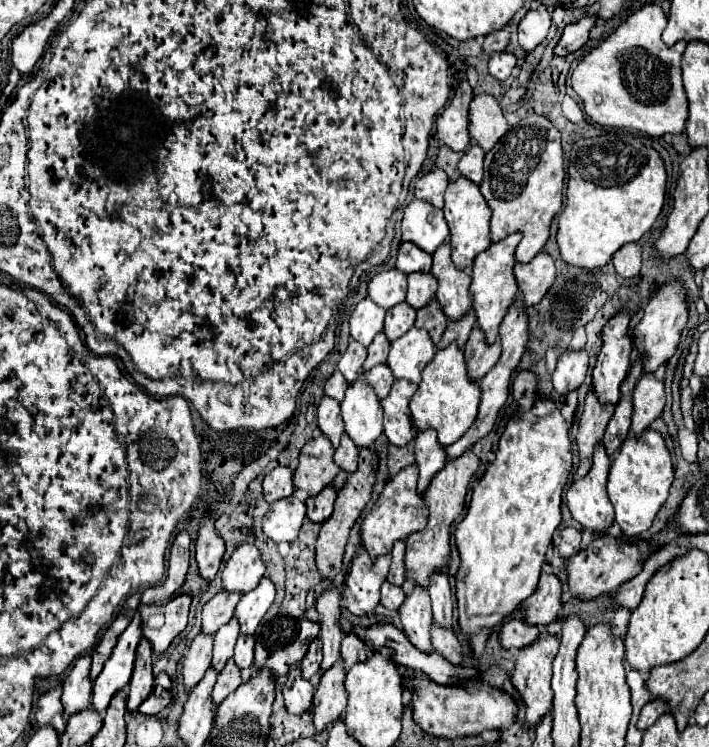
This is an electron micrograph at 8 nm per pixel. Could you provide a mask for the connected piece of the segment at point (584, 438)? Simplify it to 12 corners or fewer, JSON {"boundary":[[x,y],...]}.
{"boundary":[[587,393],[575,437],[579,467],[575,479],[589,473],[593,447],[601,441],[613,405],[601,405]]}

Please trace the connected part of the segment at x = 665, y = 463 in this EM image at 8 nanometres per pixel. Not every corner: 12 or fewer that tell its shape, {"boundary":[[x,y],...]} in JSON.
{"boundary":[[659,431],[629,437],[607,493],[627,537],[669,497],[675,469]]}

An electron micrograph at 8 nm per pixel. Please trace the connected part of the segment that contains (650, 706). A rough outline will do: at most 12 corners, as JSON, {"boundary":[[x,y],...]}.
{"boundary":[[651,699],[639,717],[639,729],[649,729],[667,711],[665,699]]}

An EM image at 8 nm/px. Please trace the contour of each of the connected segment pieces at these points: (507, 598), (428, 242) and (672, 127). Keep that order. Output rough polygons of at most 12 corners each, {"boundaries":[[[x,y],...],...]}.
{"boundaries":[[[559,407],[507,423],[455,525],[459,627],[533,595],[573,467]],[[405,207],[403,241],[433,253],[449,237],[443,209]],[[635,11],[571,75],[603,127],[683,133],[685,41]]]}

